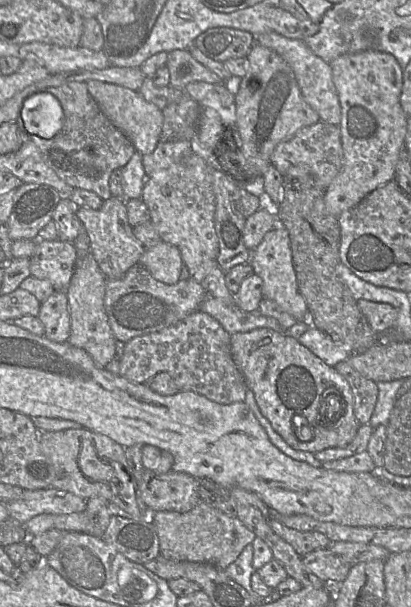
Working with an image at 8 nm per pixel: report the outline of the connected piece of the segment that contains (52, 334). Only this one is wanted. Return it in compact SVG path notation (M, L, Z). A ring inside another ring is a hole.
M55 290L47 300L41 302L40 312L37 317L44 326L44 336L47 339L57 343L68 341L71 331L71 319L66 291Z

